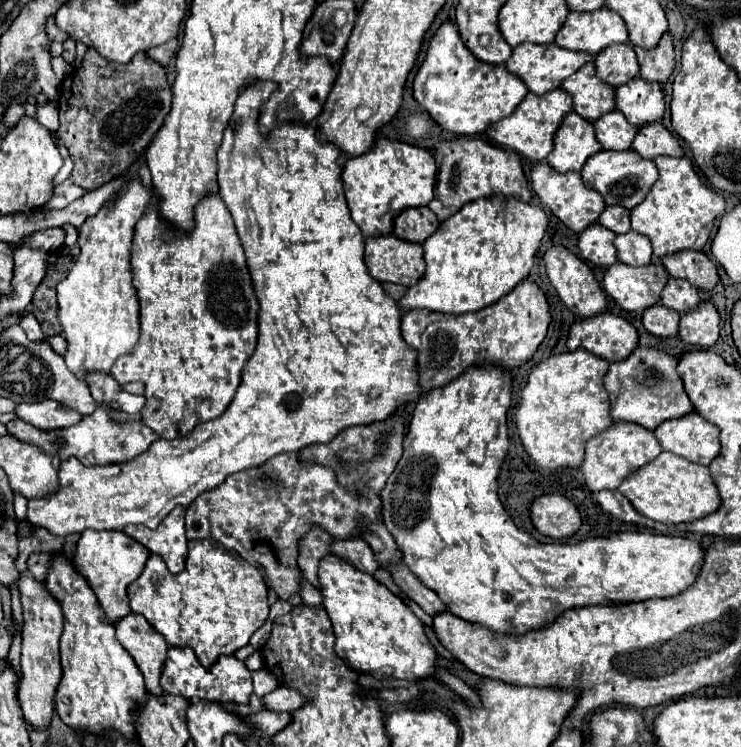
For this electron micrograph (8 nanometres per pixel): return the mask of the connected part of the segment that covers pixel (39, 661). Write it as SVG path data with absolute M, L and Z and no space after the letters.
M23 572L19 580L19 592L23 602L23 652L21 652L21 684L19 702L25 722L35 730L47 730L55 710L55 690L63 674L59 660L59 638L63 632L63 614L59 602L33 578L31 572Z

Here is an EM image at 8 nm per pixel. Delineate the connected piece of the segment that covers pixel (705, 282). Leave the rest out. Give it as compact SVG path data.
M701 250L675 252L669 256L663 256L661 262L669 272L669 276L689 280L699 290L711 290L719 280L717 266Z

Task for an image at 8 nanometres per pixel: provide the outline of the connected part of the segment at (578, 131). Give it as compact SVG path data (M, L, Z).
M569 112L555 132L553 152L547 156L547 162L557 172L579 172L585 160L599 150L601 144L595 138L593 124L577 112Z

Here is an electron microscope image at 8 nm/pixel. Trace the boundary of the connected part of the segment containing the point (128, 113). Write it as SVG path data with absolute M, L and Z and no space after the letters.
M89 48L81 68L63 80L57 104L61 126L55 136L61 146L71 150L71 160L75 164L71 182L89 192L125 174L129 166L141 156L141 152L151 144L153 136L163 126L163 120L171 110L171 86L161 64L147 58L145 54L137 54L129 64L113 64Z

